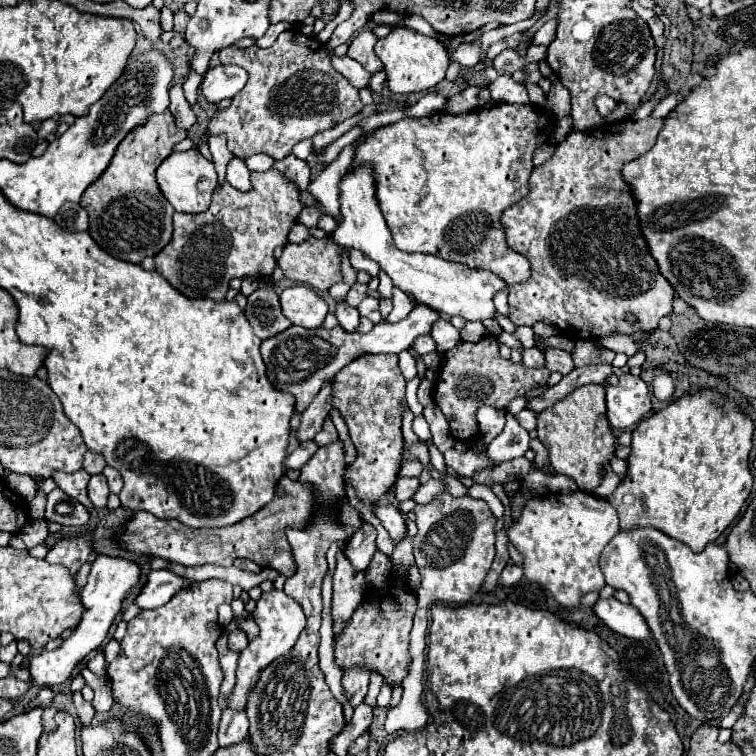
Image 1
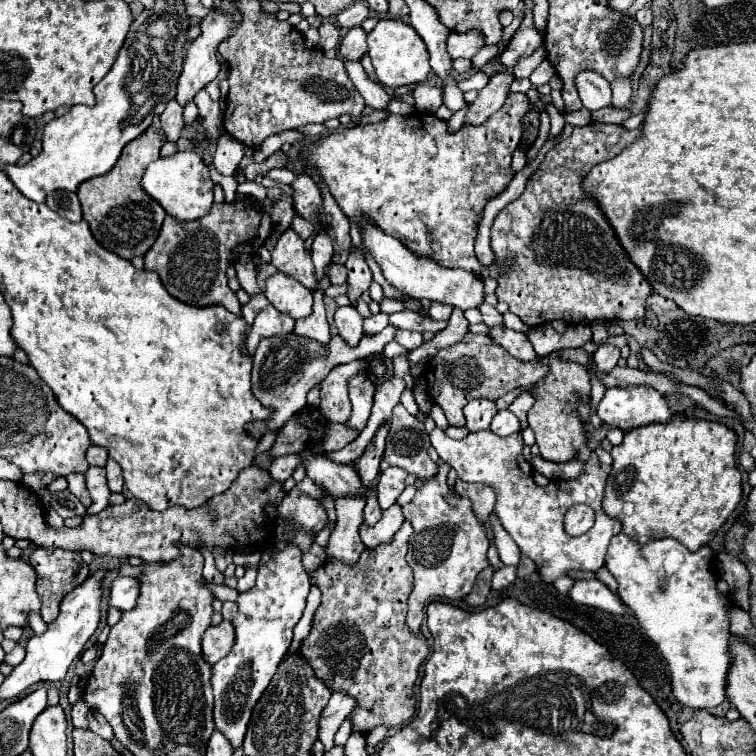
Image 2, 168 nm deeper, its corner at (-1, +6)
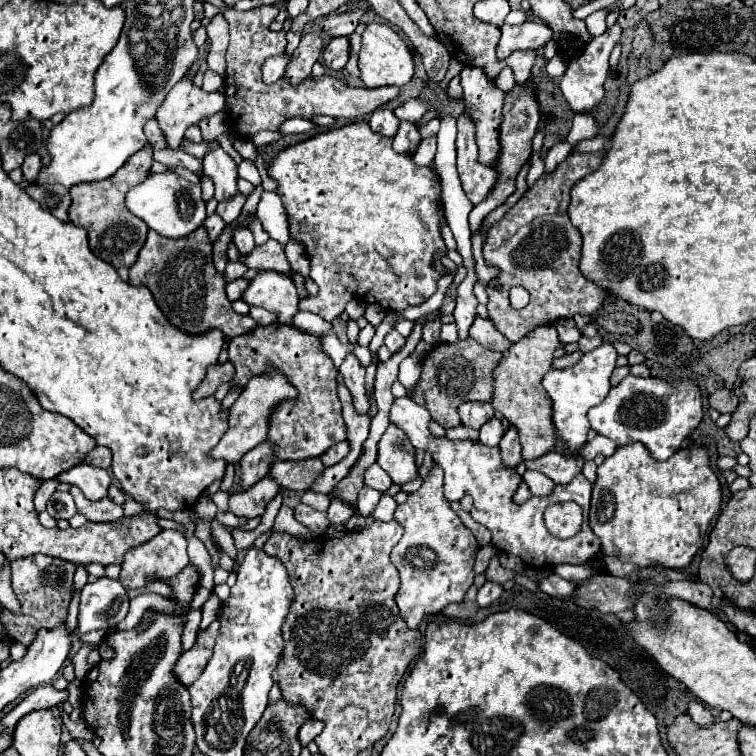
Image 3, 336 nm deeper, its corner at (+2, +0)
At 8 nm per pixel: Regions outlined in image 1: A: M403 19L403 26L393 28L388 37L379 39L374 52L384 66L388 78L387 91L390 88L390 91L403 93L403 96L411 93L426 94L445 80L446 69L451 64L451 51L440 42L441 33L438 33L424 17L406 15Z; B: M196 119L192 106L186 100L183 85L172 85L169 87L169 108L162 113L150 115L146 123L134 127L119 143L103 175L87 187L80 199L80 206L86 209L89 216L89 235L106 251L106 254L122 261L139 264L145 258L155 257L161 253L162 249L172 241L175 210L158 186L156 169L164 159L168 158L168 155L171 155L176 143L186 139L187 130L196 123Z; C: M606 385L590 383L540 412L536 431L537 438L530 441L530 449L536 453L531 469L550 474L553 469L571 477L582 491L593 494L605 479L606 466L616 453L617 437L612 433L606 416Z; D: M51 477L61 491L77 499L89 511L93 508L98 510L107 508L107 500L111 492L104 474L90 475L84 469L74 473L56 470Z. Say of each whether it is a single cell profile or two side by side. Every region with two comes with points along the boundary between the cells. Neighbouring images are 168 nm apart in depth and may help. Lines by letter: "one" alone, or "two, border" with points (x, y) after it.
A: two, border (403, 26), (405, 25), (427, 36), (439, 39)
B: two, border (169, 108), (176, 123), (186, 130)
C: two, border (537, 437), (548, 451), (551, 468)
D: two, border (91, 475), (87, 482), (86, 490), (87, 497), (93, 507)

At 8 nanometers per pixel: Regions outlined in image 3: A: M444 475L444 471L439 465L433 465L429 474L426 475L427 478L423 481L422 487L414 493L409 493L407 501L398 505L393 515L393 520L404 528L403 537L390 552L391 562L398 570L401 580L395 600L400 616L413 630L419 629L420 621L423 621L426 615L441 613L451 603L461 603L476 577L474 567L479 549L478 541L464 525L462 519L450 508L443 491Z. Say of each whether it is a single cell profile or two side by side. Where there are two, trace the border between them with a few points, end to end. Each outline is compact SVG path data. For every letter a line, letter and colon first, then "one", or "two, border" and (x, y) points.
A: one

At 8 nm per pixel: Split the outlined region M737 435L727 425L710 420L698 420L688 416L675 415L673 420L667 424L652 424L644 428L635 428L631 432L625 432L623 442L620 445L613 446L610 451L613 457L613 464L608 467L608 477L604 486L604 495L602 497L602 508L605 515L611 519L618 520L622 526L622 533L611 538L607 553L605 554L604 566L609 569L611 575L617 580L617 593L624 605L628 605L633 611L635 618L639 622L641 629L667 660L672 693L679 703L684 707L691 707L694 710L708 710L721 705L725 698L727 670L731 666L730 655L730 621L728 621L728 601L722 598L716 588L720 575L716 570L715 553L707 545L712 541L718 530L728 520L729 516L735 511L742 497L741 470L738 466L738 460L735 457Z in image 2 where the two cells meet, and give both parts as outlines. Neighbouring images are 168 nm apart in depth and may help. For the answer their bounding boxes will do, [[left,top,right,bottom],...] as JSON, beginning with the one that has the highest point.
[[602,415,742,552],[604,533,732,710]]

